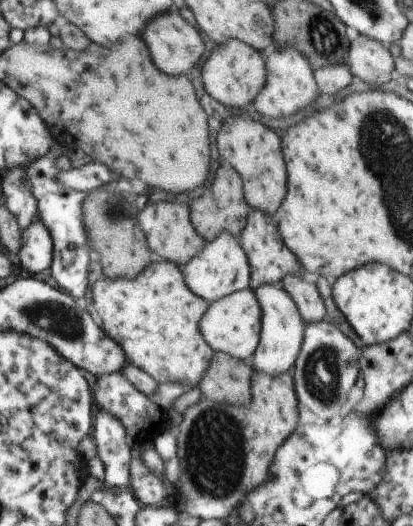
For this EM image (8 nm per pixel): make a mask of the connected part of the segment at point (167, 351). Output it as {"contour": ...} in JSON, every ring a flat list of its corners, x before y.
{"contour":[[158,260,150,262,136,277,102,278,92,286,93,308,100,316,101,329,121,346,128,362,150,375,156,382,182,382,190,390,191,384,201,378,214,351,200,334,198,321,207,307,207,302,188,290,183,281,181,268,173,262]]}

